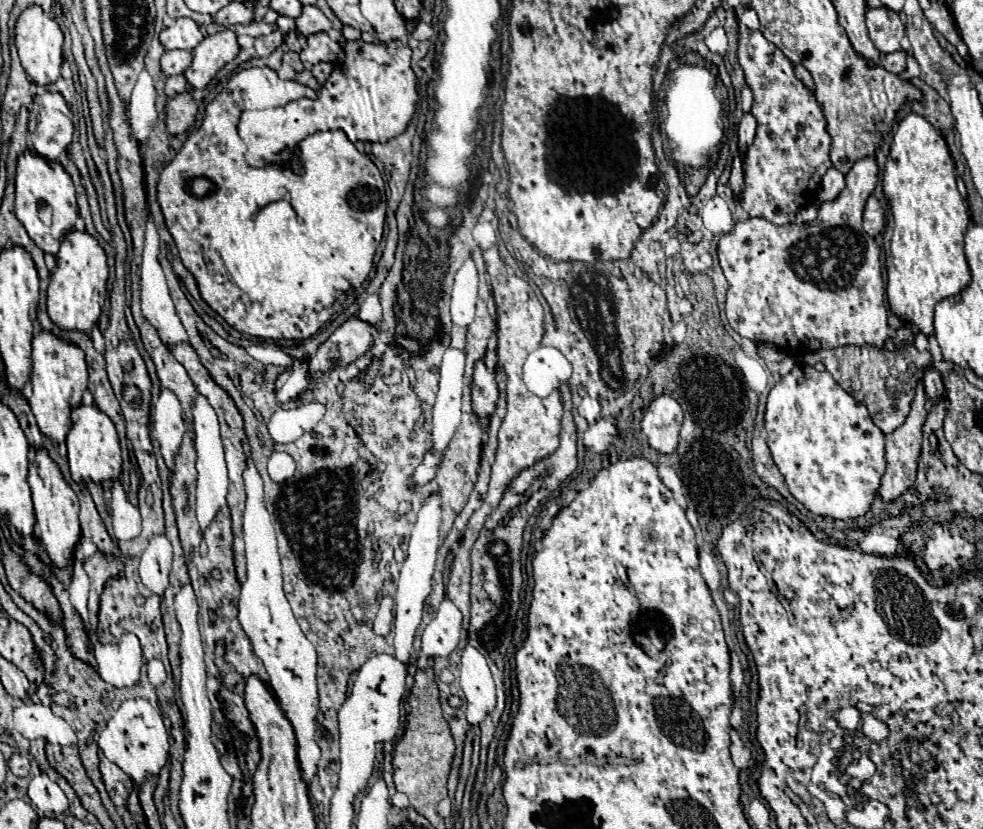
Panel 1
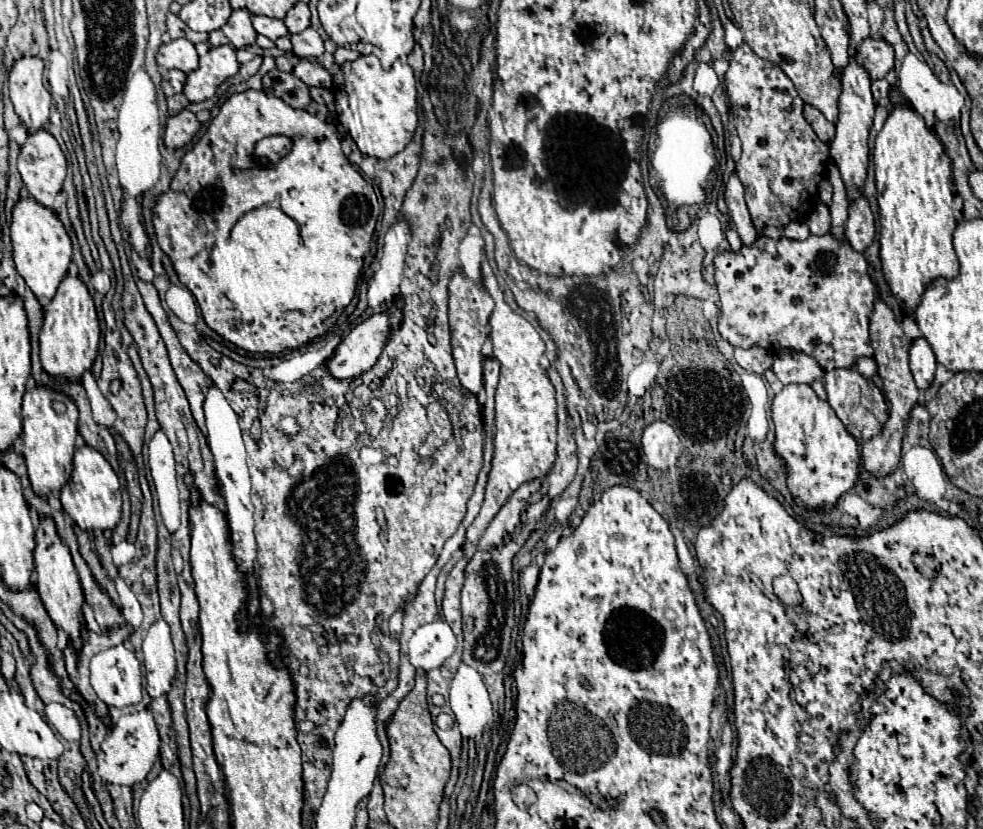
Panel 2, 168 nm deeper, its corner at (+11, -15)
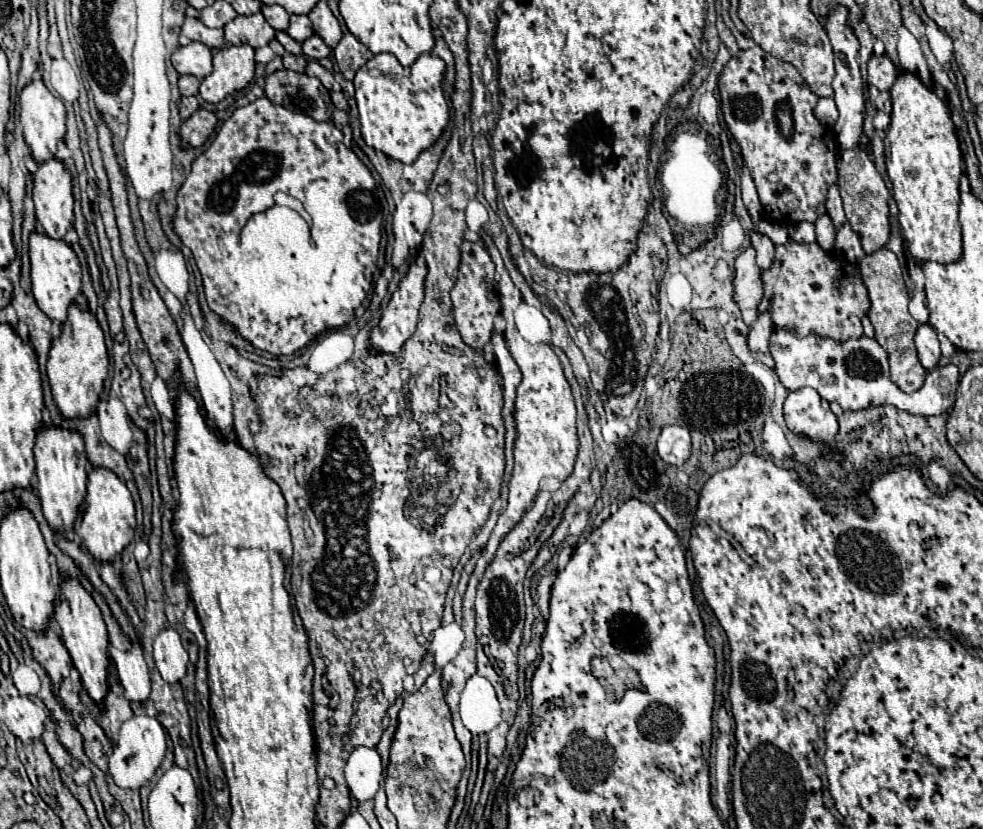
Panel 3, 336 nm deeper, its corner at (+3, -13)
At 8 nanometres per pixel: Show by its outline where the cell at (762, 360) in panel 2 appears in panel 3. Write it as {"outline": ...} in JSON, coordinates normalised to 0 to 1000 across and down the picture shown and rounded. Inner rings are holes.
{"outline":[[[776,379],[770,384],[770,388],[764,393],[762,403],[760,403],[760,420],[768,427],[768,425],[776,425],[776,427],[782,427],[782,415],[784,415],[784,400],[786,400],[786,393],[784,393],[784,386],[782,386],[782,379]]]}

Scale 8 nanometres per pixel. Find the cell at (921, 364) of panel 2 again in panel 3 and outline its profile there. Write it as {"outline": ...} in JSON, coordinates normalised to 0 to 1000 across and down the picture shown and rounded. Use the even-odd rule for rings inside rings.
{"outline":[[[937,391],[931,403],[931,420],[935,427],[937,441],[947,449],[953,444],[953,437],[957,432],[957,420],[955,420],[955,408],[953,400],[945,391]]]}

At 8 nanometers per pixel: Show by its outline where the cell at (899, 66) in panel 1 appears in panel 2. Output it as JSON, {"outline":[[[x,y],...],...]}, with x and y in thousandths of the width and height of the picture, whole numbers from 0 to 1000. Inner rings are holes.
{"outline":[[[890,97],[886,101],[886,111],[888,111],[890,123],[894,123],[896,118],[902,118],[904,116],[904,101],[902,101],[902,97]]]}

